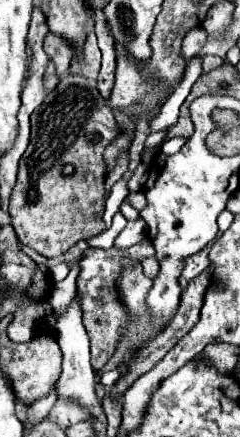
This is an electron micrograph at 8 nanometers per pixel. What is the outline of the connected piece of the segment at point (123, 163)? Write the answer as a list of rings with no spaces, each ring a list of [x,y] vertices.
[[[129,146],[119,154],[119,158],[117,158],[117,164],[115,164],[115,168],[111,170],[111,174],[108,175],[105,181],[105,201],[107,200],[111,186],[127,172],[127,168],[129,168]]]

